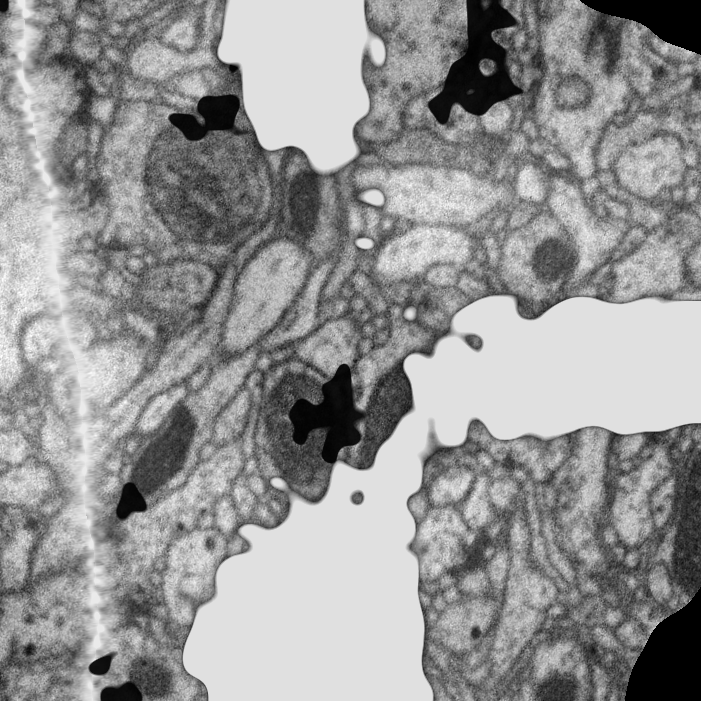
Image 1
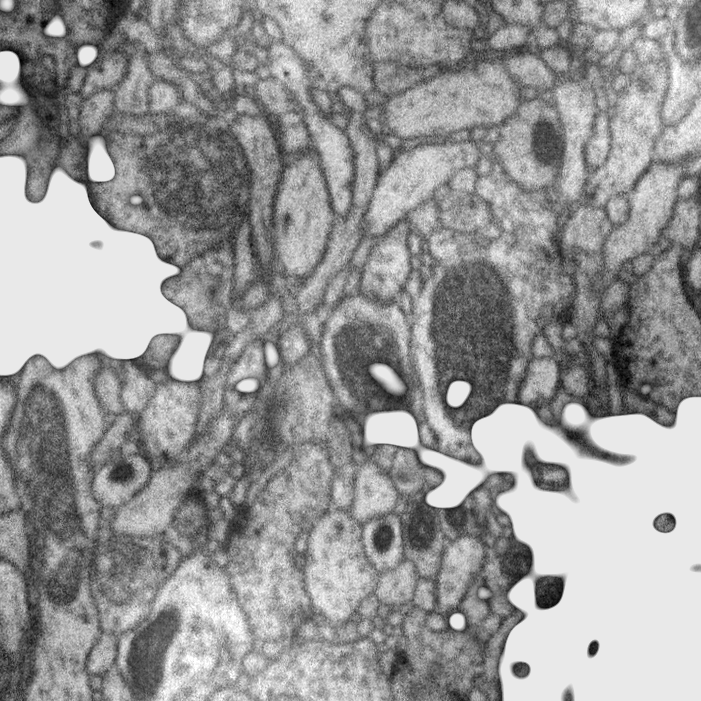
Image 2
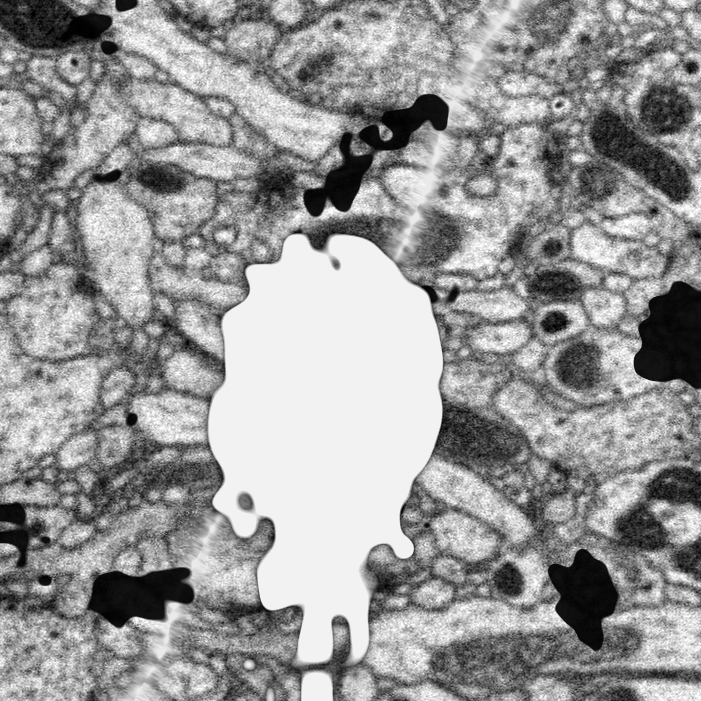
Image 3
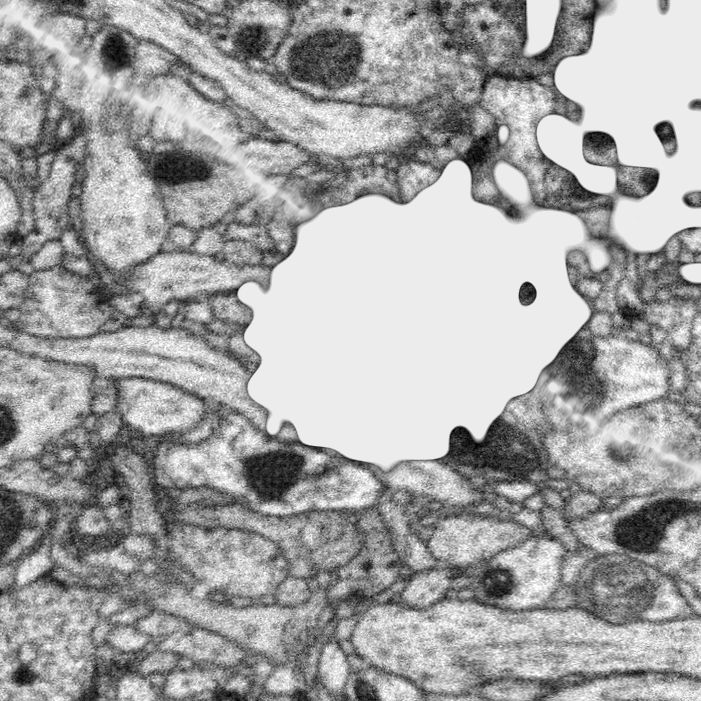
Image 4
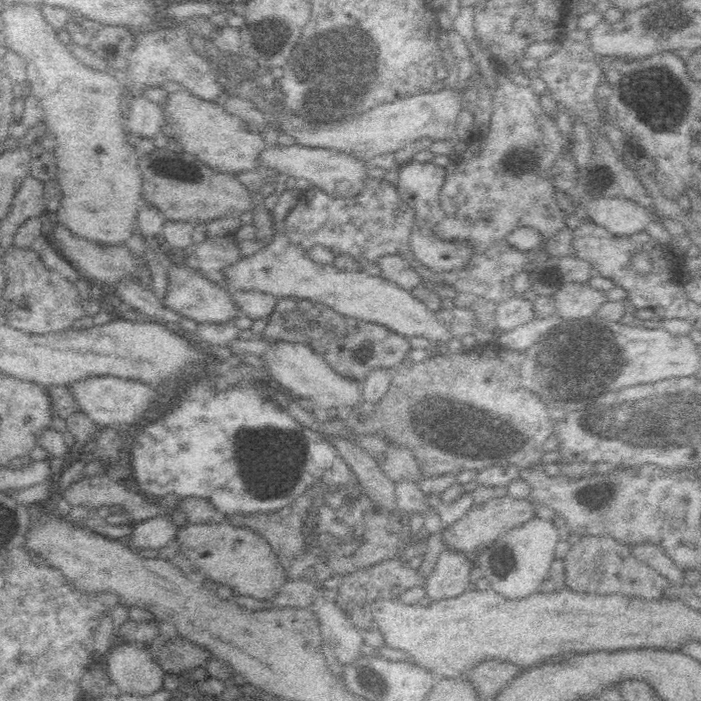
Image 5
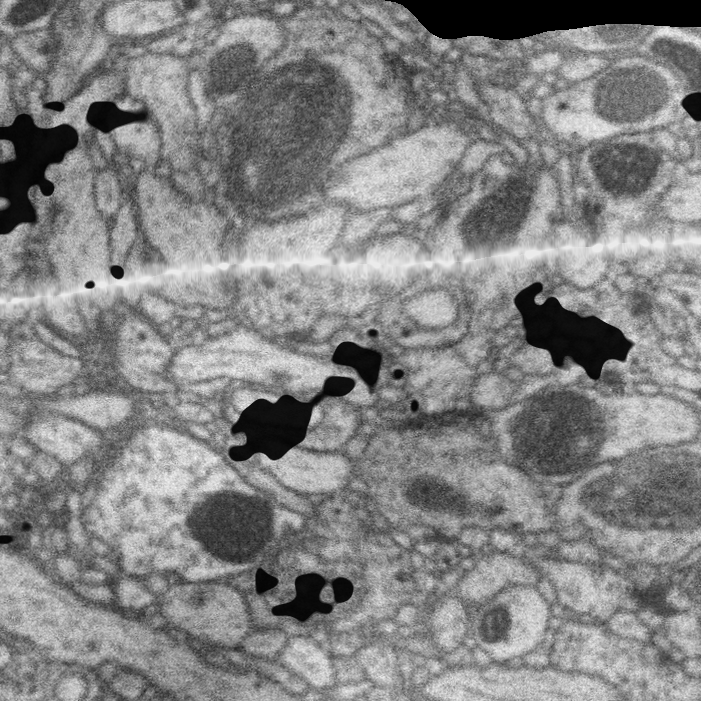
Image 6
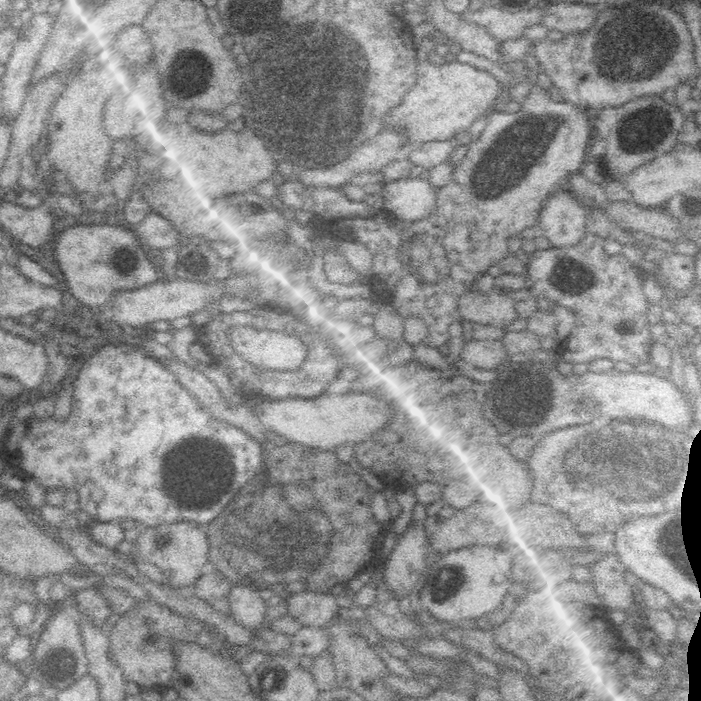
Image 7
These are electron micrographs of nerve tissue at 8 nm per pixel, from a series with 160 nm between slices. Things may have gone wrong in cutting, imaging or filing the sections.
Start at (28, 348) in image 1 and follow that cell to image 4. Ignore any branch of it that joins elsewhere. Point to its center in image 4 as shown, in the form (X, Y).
(426, 588)

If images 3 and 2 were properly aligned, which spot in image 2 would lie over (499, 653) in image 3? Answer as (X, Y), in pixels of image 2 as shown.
(57, 458)

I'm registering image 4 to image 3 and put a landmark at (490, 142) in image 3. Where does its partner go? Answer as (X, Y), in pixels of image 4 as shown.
(484, 154)

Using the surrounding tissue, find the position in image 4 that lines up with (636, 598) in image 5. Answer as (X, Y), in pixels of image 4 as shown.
(660, 617)

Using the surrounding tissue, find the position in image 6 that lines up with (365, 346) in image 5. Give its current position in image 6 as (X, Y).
(334, 428)

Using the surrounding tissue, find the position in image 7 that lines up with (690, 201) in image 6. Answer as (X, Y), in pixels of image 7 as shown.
(699, 174)

